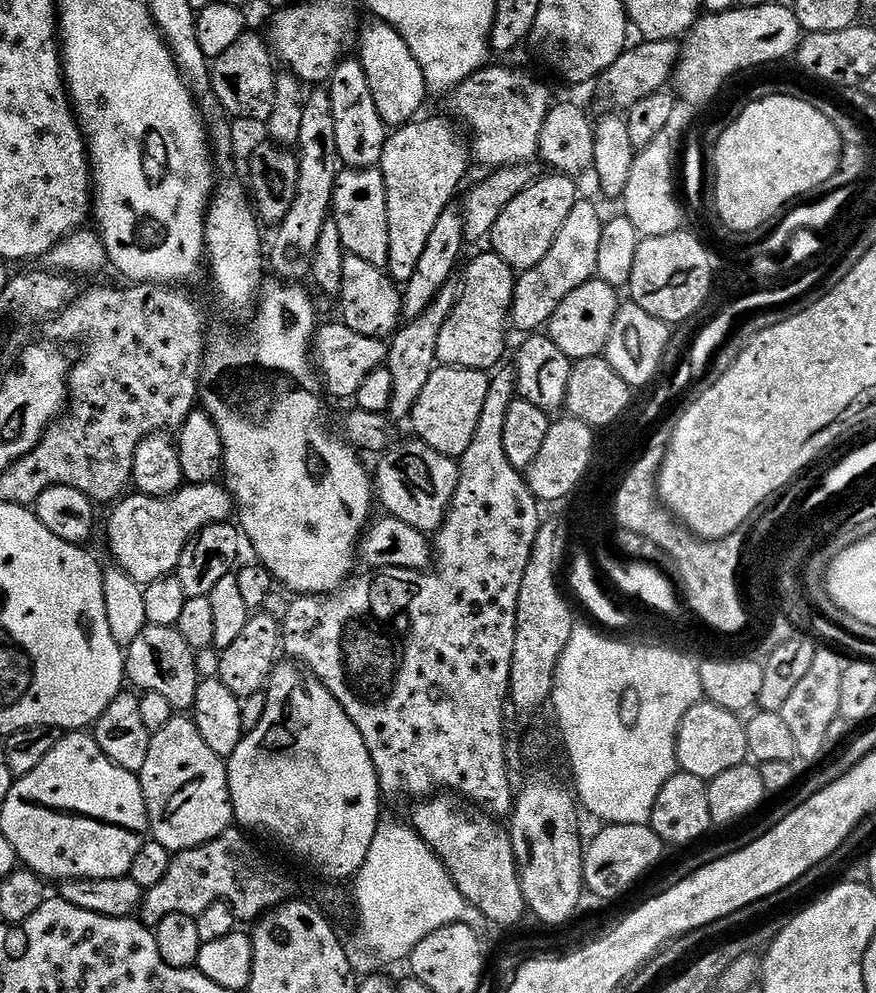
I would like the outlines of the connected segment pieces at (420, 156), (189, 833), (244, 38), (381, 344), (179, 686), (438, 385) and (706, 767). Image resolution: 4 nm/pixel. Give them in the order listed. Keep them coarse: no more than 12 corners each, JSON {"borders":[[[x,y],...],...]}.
{"borders":[[[444,120],[397,127],[378,165],[404,286],[470,152]],[[173,715],[138,775],[168,854],[233,827],[225,761]],[[245,30],[211,61],[221,109],[266,122],[277,65],[269,43]],[[343,322],[312,337],[315,371],[328,392],[351,401],[388,363],[381,337]],[[144,628],[127,648],[141,693],[191,710],[202,679],[176,628]],[[437,366],[410,417],[415,439],[459,458],[489,373]],[[696,704],[676,735],[676,763],[707,782],[749,755],[737,713]]]}

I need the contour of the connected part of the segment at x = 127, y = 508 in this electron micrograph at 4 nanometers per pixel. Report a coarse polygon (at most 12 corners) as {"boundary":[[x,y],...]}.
{"boundary":[[217,482],[128,494],[108,520],[115,567],[147,586],[173,575],[234,505]]}

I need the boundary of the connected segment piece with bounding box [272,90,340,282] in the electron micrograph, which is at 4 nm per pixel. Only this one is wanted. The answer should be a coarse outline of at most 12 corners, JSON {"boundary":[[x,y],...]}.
{"boundary":[[327,91],[307,93],[300,173],[275,229],[272,268],[284,282],[312,271],[330,218],[338,142]]}

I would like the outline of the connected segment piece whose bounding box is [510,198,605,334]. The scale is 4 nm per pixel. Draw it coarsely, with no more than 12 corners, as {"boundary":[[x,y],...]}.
{"boundary":[[577,199],[554,246],[519,273],[513,329],[539,333],[597,279],[604,225]]}

